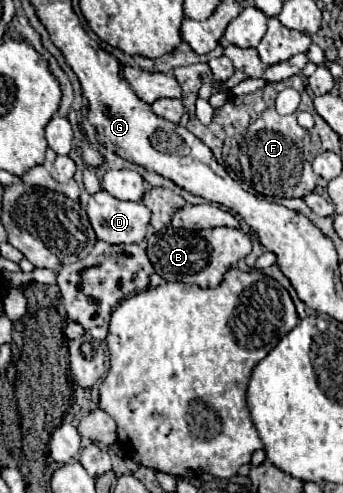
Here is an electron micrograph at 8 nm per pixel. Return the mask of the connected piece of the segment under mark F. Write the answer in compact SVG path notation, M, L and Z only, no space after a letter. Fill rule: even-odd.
M292 76L288 80L282 80L278 84L268 84L260 90L254 92L254 100L258 104L264 104L264 112L260 112L260 116L256 116L256 120L252 120L252 124L248 124L248 132L244 136L246 144L248 144L248 154L250 154L250 162L252 162L252 182L256 192L270 196L270 198L304 198L306 194L310 194L316 188L316 176L312 172L312 164L308 162L308 148L312 144L308 144L306 140L310 138L310 132L304 130L302 126L298 126L296 122L296 114L290 116L280 116L274 108L274 100L276 94L284 88L294 88L302 94L302 102L300 102L300 110L308 110L314 114L316 124L326 124L312 106L312 98L304 92L304 80L300 76Z

